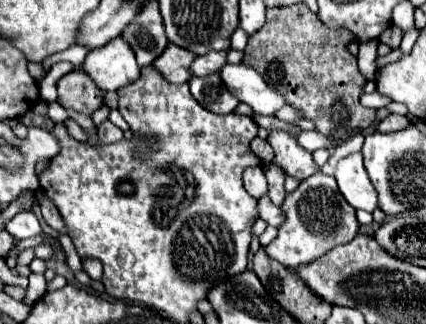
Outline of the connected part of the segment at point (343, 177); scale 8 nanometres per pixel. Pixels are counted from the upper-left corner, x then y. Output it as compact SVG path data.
M352 153L338 163L336 181L338 181L338 187L344 195L344 199L354 209L364 209L364 211L372 213L378 207L376 205L378 195L368 179L360 153Z

